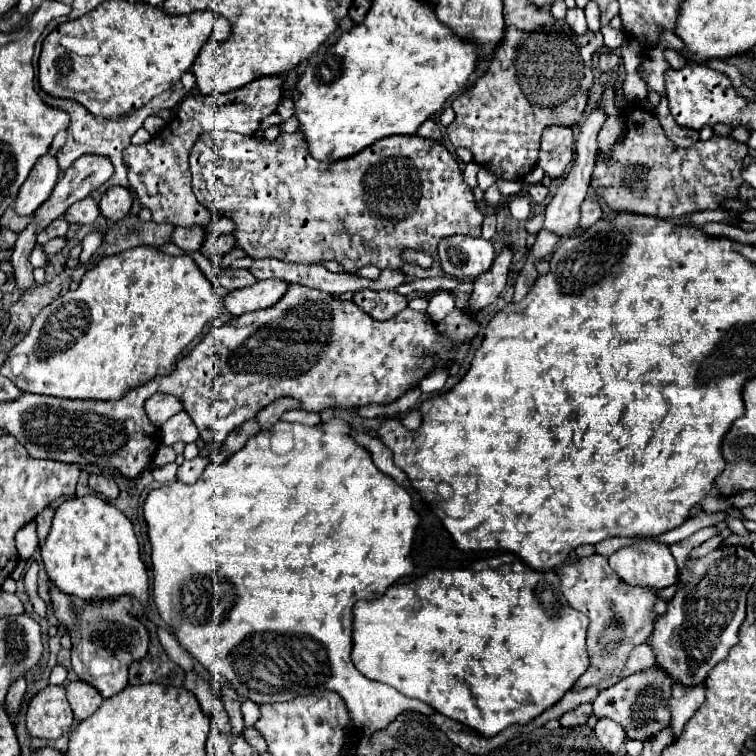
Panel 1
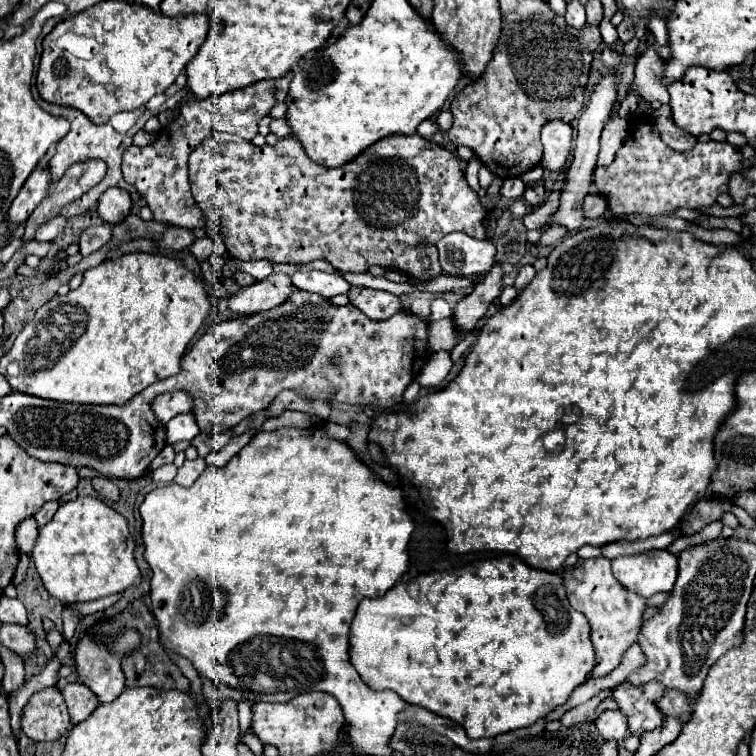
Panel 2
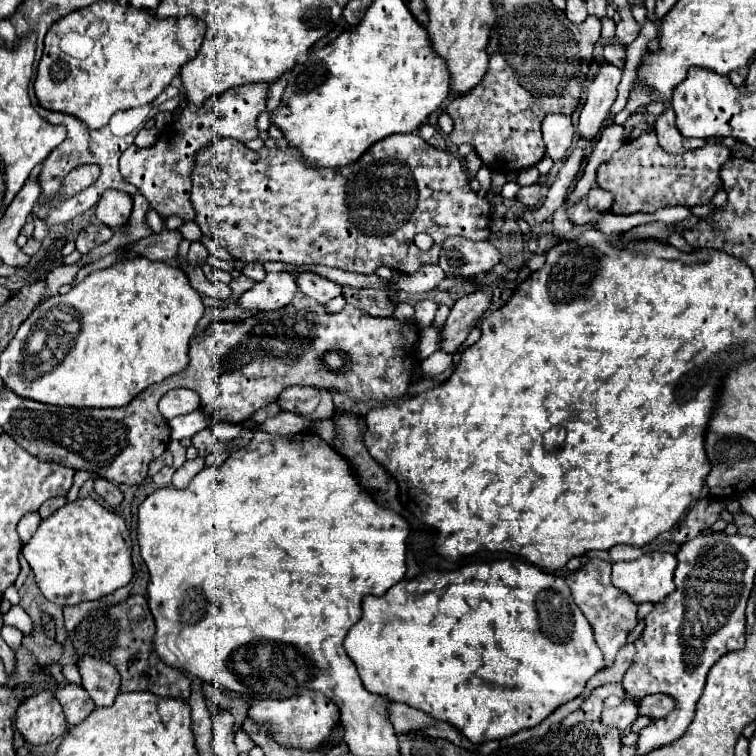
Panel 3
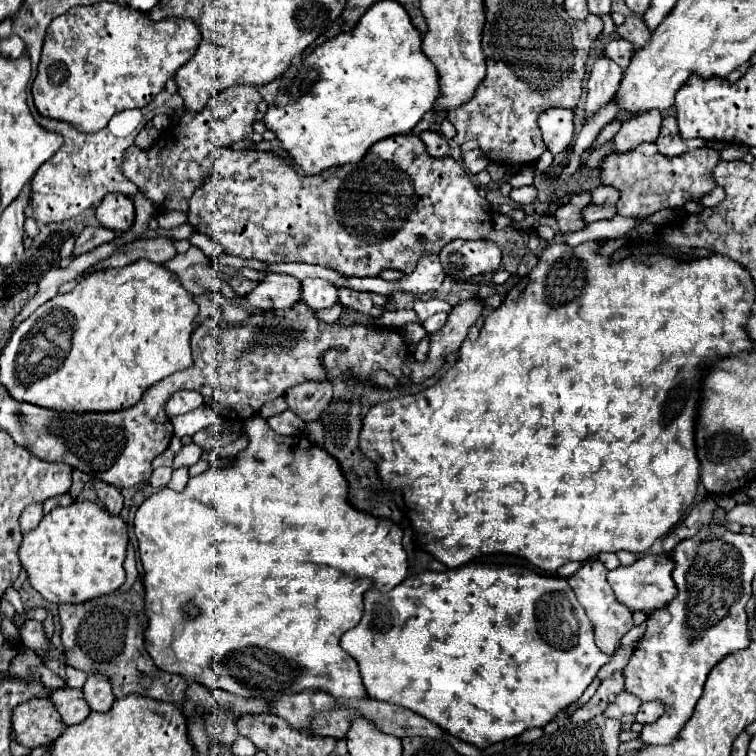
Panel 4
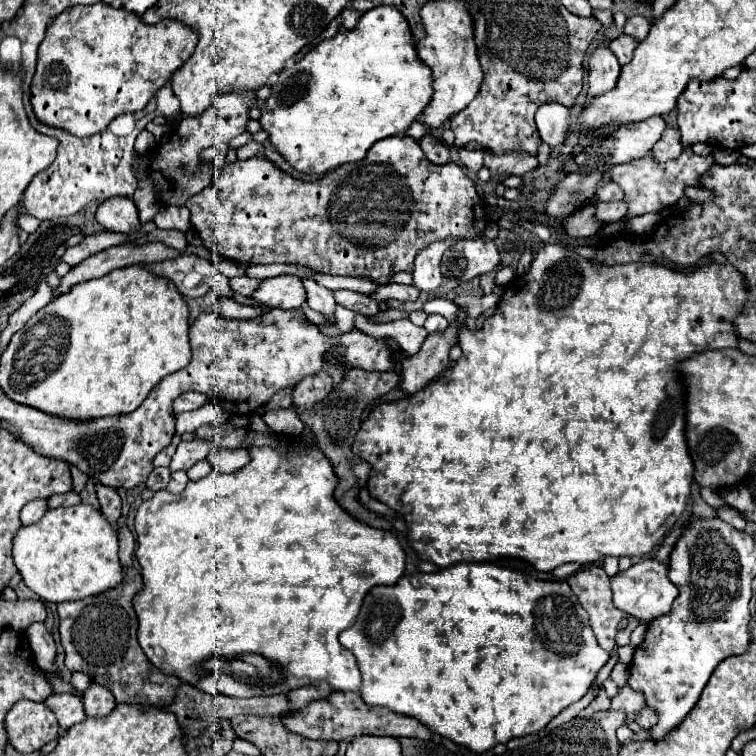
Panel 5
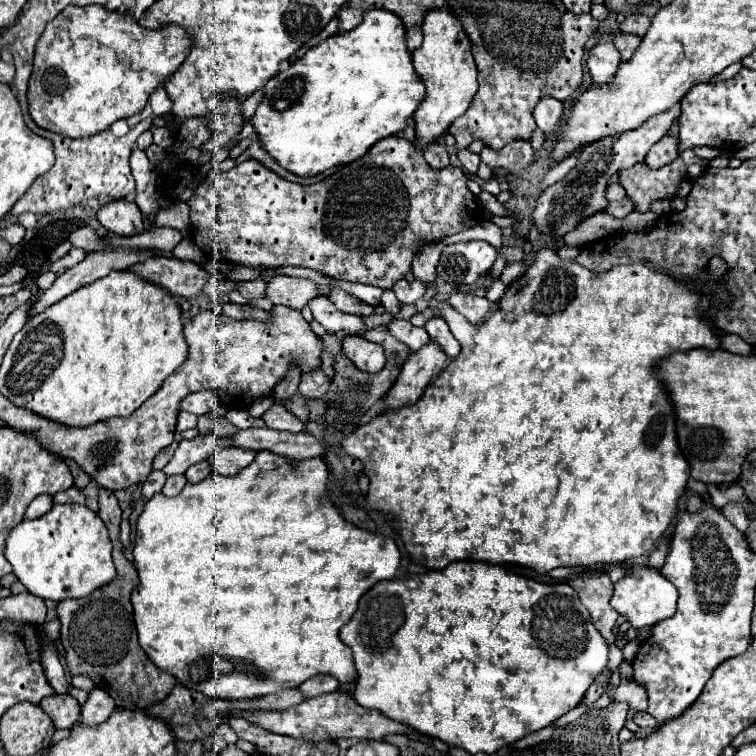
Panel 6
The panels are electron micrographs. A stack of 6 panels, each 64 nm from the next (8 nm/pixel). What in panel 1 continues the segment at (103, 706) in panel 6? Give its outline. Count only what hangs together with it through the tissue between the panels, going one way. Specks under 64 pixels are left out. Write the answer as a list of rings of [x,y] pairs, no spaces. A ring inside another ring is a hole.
[[[52,584],[50,596],[56,618],[72,636],[72,668],[78,678],[94,686],[102,698],[112,698],[122,692],[128,686],[128,666],[148,652],[148,630],[132,616],[130,598],[122,596],[104,602],[82,602],[82,612],[78,612],[72,604],[72,596],[56,592]]]

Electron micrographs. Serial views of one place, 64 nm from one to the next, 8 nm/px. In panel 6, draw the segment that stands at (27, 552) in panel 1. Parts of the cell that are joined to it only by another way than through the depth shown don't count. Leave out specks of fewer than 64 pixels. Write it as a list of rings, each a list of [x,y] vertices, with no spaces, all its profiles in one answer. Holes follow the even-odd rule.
[[[40,494],[40,496],[36,496],[36,498],[30,502],[24,518],[26,518],[26,520],[34,520],[34,518],[38,518],[38,516],[44,516],[50,508],[52,508],[52,496],[50,496],[50,494]]]

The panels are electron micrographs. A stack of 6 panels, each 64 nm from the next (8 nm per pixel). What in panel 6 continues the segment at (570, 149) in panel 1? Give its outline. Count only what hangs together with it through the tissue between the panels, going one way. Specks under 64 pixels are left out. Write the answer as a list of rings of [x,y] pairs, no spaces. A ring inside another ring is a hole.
[[[542,96],[534,108],[534,120],[536,126],[544,132],[544,134],[552,134],[554,130],[560,128],[560,120],[564,114],[564,106],[560,100],[552,98],[552,96]]]

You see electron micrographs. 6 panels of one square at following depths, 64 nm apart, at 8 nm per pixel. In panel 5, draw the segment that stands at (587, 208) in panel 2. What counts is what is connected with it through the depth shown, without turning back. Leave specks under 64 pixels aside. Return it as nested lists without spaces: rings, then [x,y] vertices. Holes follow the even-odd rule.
[[[608,182],[598,190],[598,200],[600,202],[610,202],[610,200],[622,200],[624,192],[616,182]]]

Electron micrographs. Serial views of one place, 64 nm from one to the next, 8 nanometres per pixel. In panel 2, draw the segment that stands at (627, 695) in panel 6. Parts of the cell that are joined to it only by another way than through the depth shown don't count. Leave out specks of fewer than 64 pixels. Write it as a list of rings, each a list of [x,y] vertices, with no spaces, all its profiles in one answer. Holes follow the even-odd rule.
[[[606,710],[596,718],[596,726],[600,730],[600,734],[610,740],[624,740],[624,736],[628,736],[628,716],[624,718],[624,712],[620,710]]]

